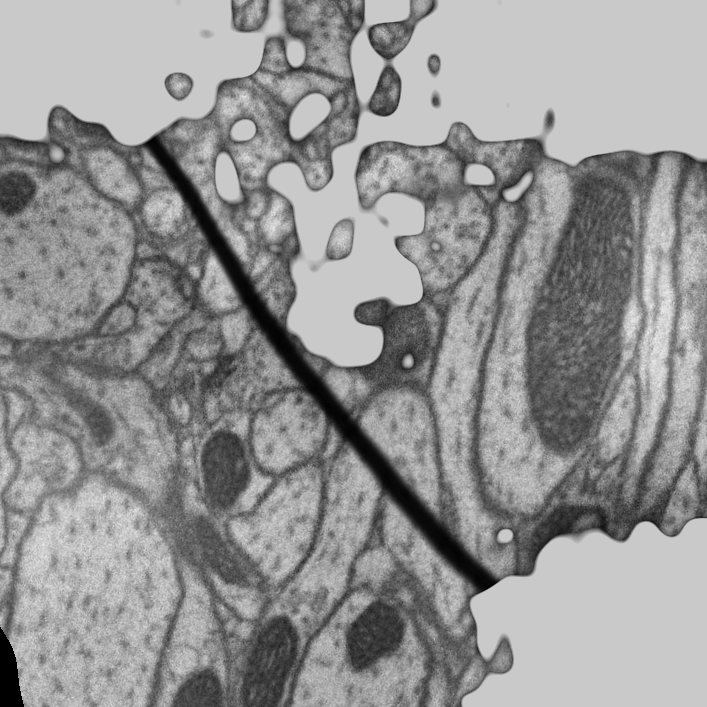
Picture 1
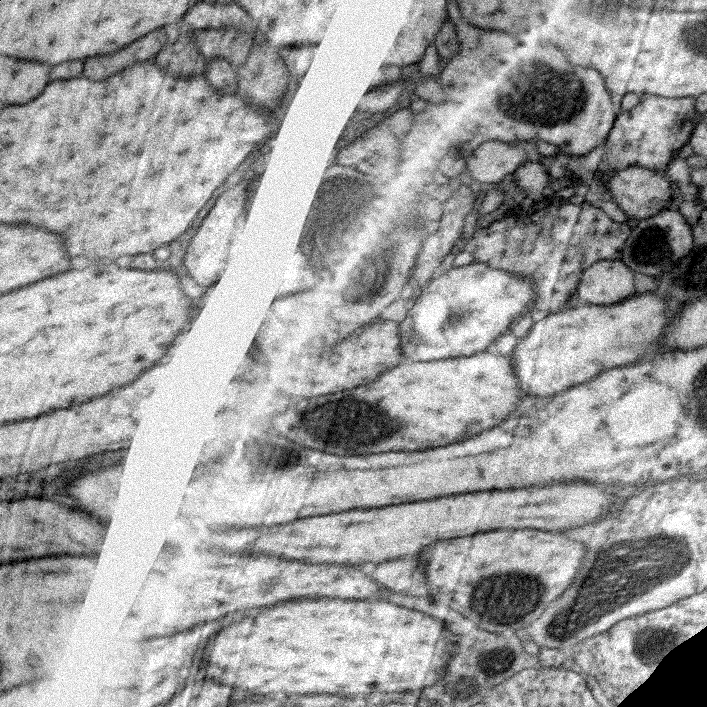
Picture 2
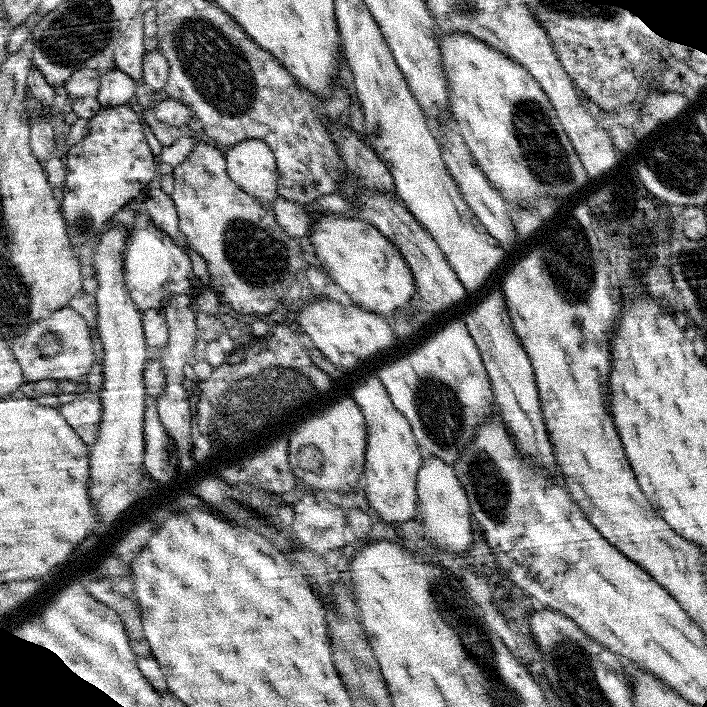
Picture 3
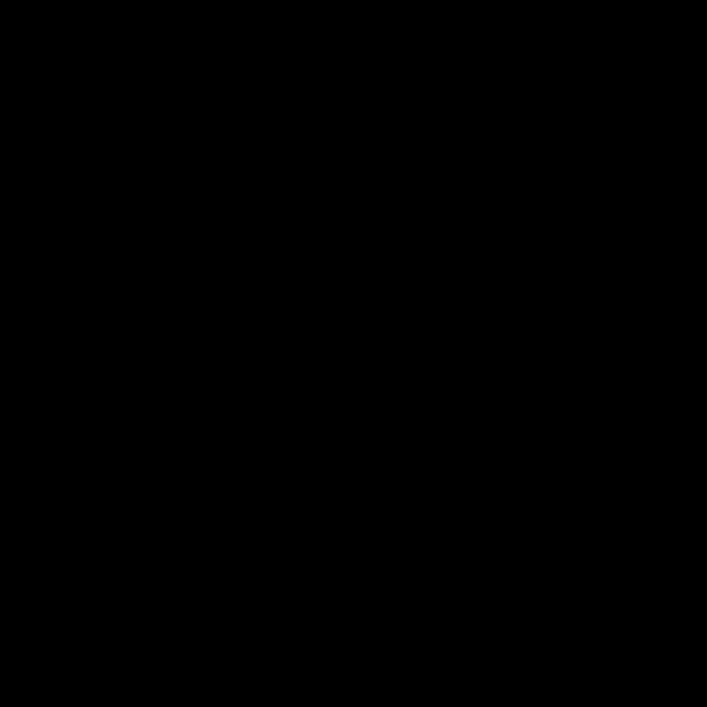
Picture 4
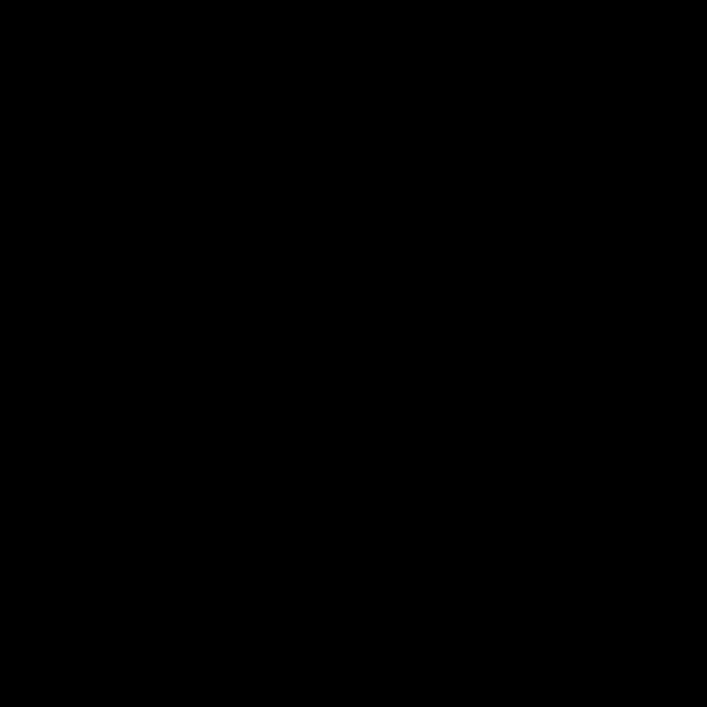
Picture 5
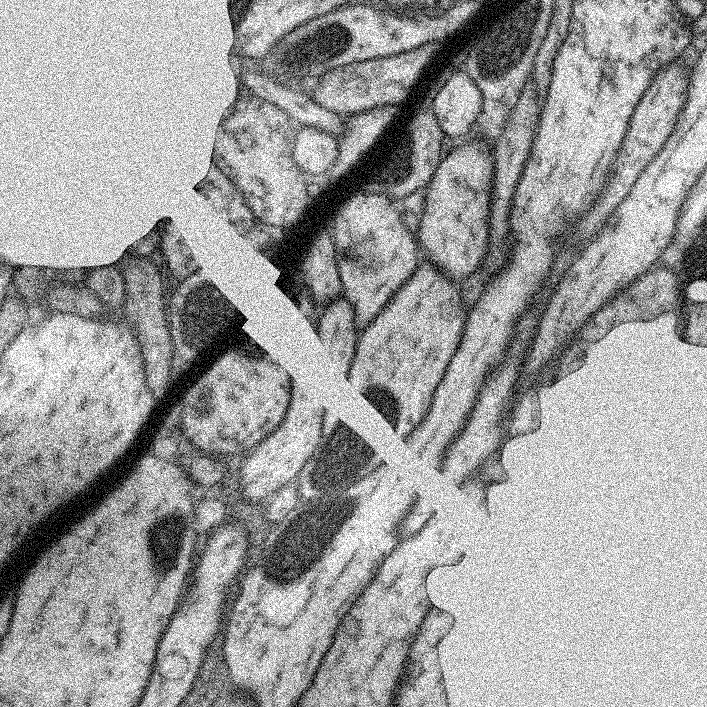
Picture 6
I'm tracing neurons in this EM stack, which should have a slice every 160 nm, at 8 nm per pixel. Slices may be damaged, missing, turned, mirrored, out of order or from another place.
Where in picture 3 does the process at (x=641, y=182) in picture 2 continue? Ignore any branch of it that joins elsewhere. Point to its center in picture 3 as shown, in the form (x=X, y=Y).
(x=117, y=457)

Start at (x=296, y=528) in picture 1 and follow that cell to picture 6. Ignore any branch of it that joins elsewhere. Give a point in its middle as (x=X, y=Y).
(x=278, y=462)

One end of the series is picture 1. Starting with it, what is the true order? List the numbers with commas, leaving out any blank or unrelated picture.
1, 3, 6, 2

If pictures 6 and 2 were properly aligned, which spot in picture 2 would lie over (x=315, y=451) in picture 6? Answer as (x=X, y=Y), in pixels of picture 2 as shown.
(x=299, y=398)

